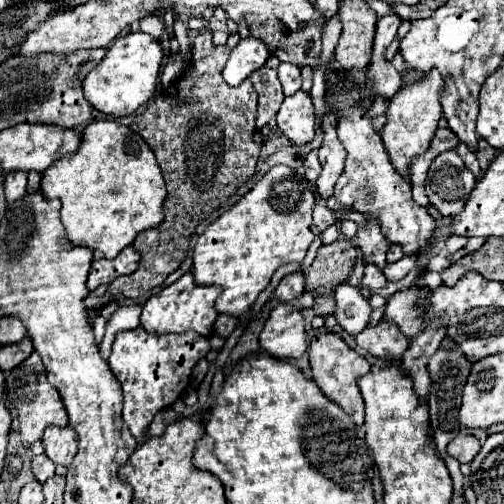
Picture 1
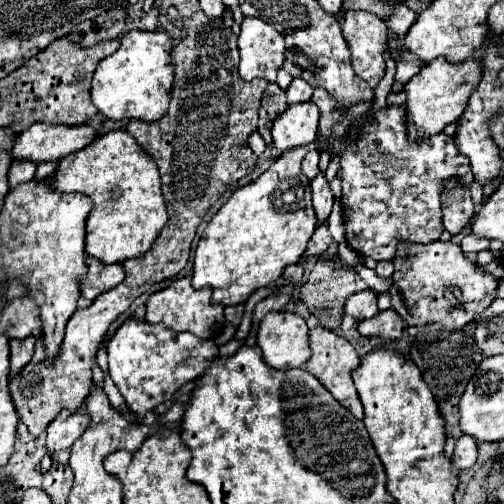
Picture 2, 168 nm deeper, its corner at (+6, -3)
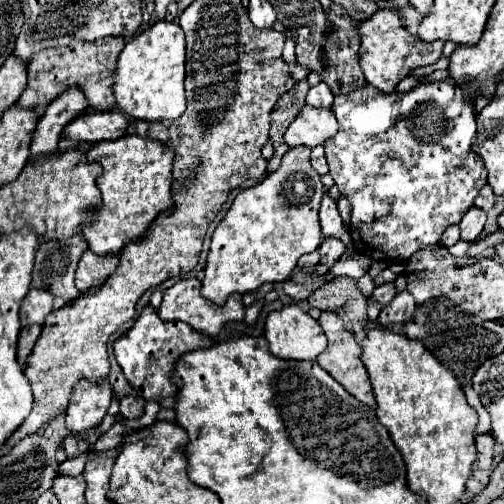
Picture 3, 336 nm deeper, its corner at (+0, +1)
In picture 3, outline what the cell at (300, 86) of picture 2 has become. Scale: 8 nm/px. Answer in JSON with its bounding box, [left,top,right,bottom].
[306,82,334,108]

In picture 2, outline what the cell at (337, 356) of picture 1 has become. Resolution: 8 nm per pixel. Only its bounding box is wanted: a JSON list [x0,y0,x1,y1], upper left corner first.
[304,328,364,420]

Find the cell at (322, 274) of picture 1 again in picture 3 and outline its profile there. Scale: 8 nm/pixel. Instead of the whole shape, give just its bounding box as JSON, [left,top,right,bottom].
[308,276,370,334]

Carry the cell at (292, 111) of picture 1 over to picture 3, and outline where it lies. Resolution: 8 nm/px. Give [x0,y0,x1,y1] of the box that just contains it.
[284,106,340,148]

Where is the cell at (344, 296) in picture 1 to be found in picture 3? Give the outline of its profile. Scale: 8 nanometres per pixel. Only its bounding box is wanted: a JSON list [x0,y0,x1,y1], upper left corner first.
[372,282,396,306]

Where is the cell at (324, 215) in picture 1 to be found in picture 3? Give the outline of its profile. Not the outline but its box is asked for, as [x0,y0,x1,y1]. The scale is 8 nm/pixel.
[318,238,344,268]

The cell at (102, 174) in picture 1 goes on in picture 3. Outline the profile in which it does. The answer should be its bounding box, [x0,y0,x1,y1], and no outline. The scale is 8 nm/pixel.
[82,134,174,254]

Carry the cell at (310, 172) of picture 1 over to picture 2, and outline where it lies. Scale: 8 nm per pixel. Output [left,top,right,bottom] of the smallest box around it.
[302,150,320,180]

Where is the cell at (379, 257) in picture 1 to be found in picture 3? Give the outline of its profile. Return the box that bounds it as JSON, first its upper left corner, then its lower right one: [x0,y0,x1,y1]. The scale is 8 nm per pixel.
[324,78,488,262]

